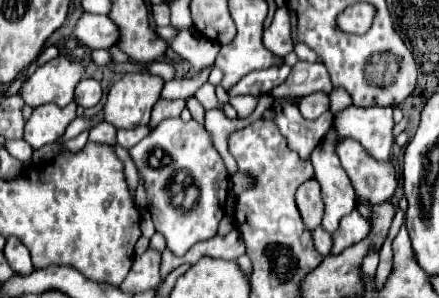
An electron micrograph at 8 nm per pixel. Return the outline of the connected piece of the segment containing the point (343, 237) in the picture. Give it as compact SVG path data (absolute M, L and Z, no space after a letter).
M353 210L341 220L337 232L333 234L333 252L335 254L343 252L345 248L361 242L367 234L369 234L369 220L361 216L357 210Z

